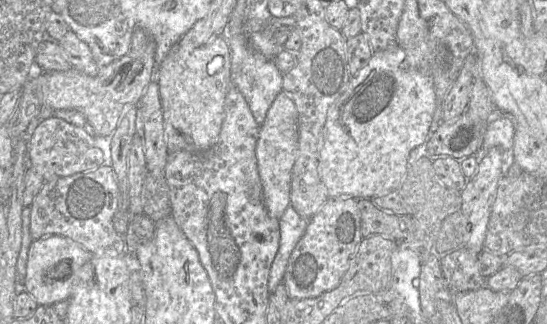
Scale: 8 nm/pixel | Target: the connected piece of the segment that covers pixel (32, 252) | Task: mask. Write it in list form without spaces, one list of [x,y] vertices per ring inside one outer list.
[[[49,235],[33,240],[28,251],[26,291],[41,306],[52,306],[57,302],[69,300],[78,271],[92,257],[93,254],[82,245],[64,236]]]

